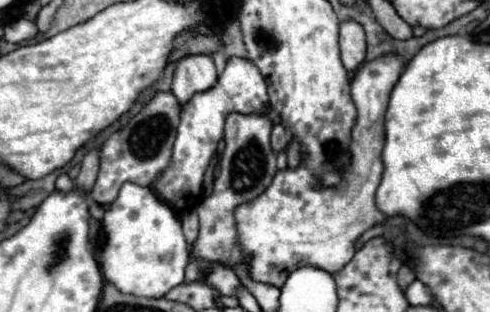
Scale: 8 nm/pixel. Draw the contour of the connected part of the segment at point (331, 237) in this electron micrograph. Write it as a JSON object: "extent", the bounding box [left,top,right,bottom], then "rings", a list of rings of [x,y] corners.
{"extent":[235,54,407,288],"rings":[[[383,54],[377,60],[363,62],[357,72],[351,78],[351,98],[357,106],[357,122],[351,130],[351,144],[349,152],[351,158],[341,170],[341,182],[337,186],[319,186],[319,180],[305,168],[305,154],[301,156],[301,164],[297,168],[285,168],[279,170],[273,178],[273,182],[261,192],[257,198],[239,204],[235,208],[235,222],[237,222],[237,242],[251,260],[251,278],[255,282],[271,284],[281,288],[287,274],[291,274],[295,268],[303,264],[315,264],[319,268],[327,268],[327,272],[339,272],[355,254],[355,242],[357,238],[371,226],[383,220],[383,214],[375,208],[375,190],[381,180],[383,162],[381,162],[381,150],[383,150],[383,116],[387,112],[389,94],[399,80],[403,68],[407,64],[407,58],[401,54]]]}

